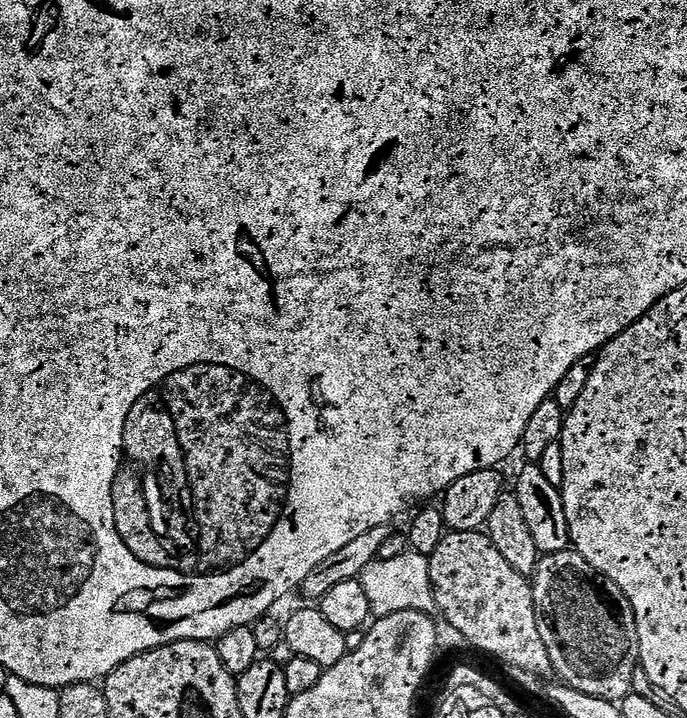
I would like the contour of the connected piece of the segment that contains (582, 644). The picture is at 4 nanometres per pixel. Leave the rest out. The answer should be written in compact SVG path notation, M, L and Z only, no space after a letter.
M575 550L541 555L530 583L536 629L552 662L552 672L574 690L607 697L614 688L608 680L608 603L614 599L612 585Z

